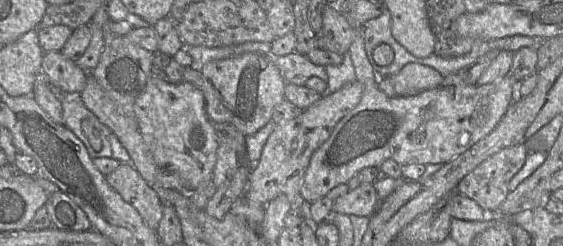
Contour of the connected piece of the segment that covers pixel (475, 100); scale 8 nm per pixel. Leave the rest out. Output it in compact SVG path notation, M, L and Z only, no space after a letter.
M355 27L355 37L350 45L349 54L357 81L363 86L363 95L359 104L339 120L329 137L311 155L300 186L300 194L307 202L324 196L339 184L347 183L355 173L363 168L380 168L387 159L392 159L400 165L408 163L444 164L451 161L495 128L514 100L516 93L517 83L510 74L492 83L477 85L467 83L462 75L463 72L458 72L446 76L442 85L437 88L409 96L389 97L379 88L379 76L367 57L363 34L359 27Z

